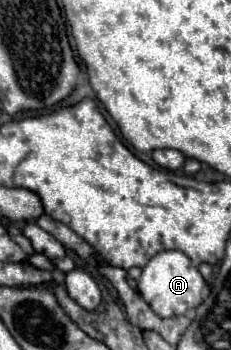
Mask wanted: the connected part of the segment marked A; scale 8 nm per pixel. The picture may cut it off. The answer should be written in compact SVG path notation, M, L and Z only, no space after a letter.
M180 250L158 252L142 268L142 274L138 278L138 290L140 290L142 298L162 318L180 316L180 314L186 314L190 308L200 306L202 288L204 288L204 278L200 276L198 268L190 262L190 258L186 254L182 254Z

